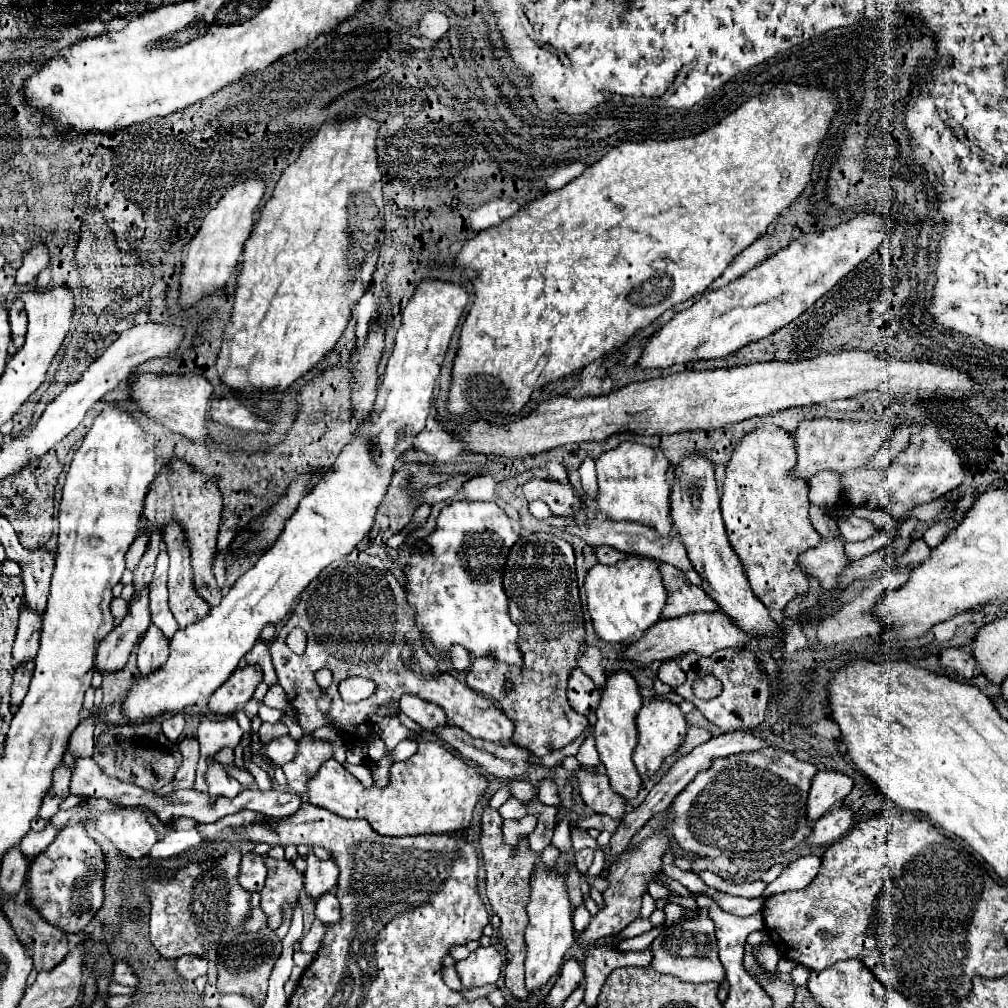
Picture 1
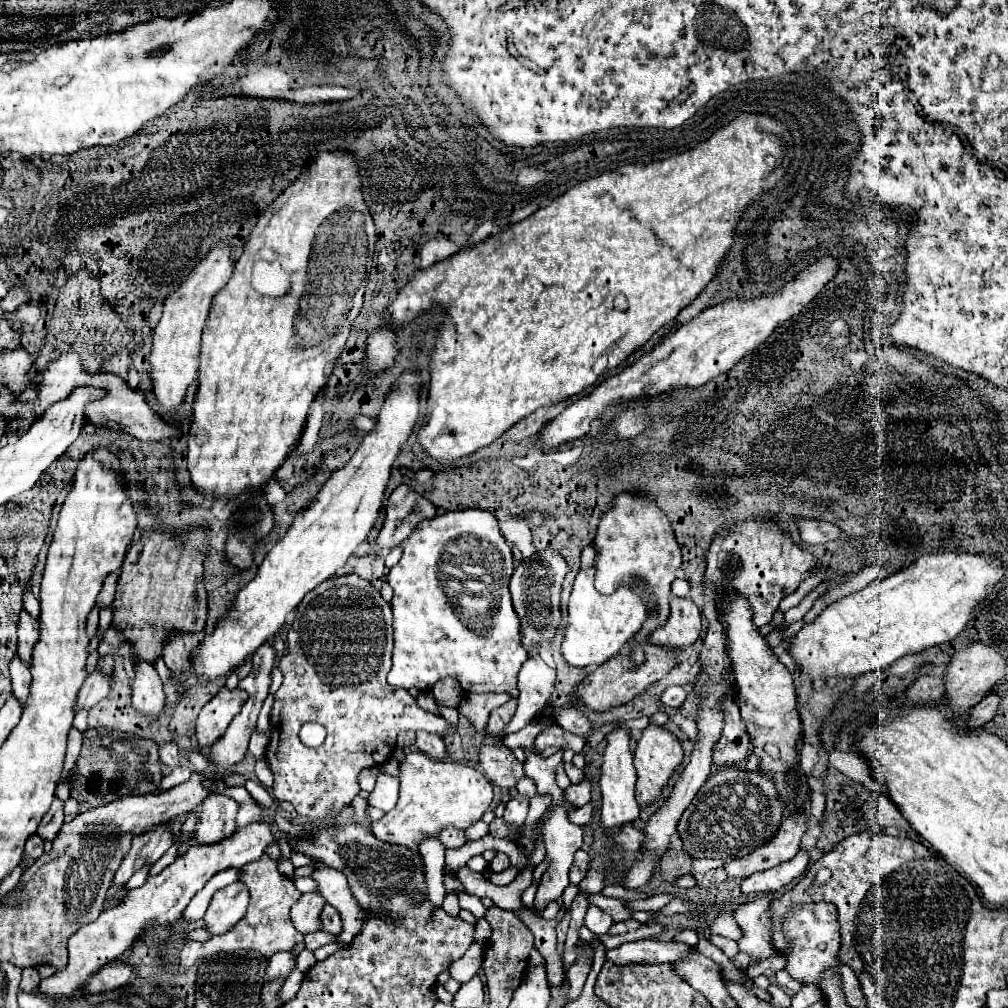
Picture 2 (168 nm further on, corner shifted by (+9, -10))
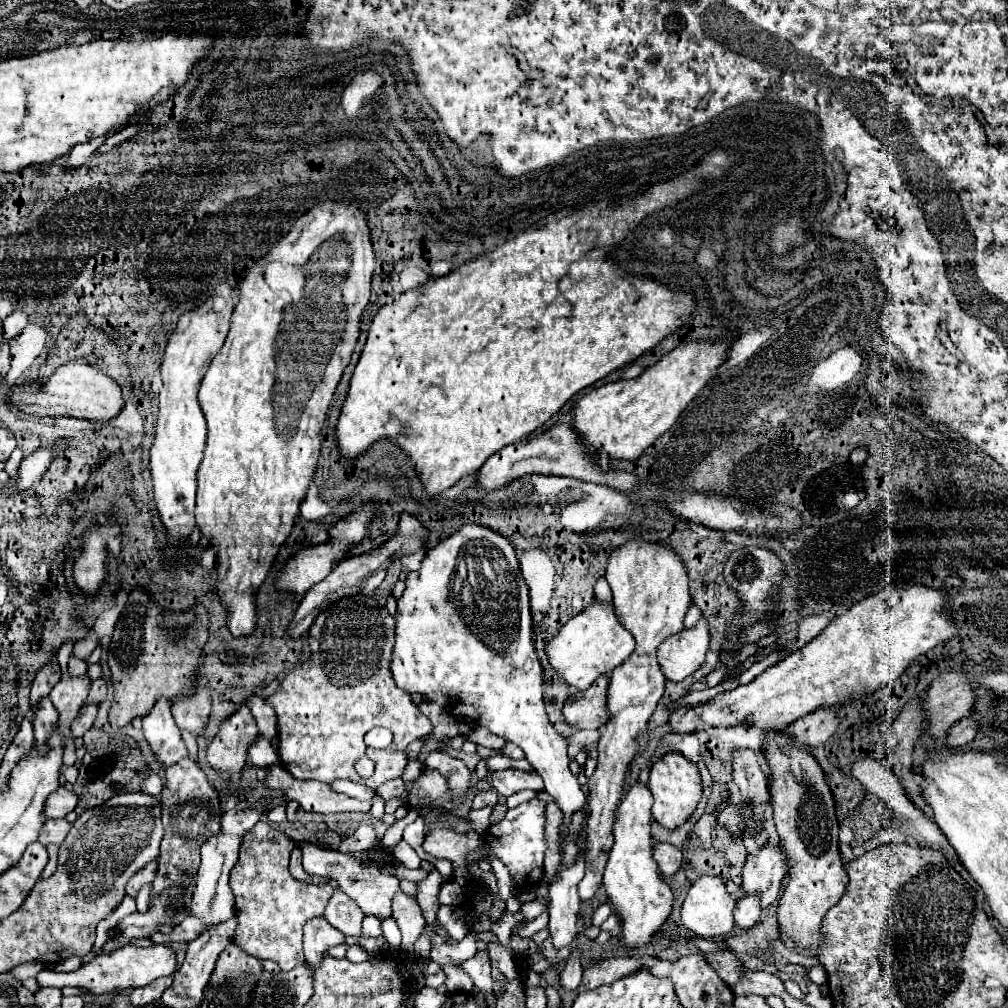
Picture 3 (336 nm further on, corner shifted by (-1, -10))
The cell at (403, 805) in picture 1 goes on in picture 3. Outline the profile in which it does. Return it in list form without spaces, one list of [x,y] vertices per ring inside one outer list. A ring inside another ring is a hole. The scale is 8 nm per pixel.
[[[422,772],[420,778],[416,780],[416,784],[406,786],[406,788],[410,792],[410,808],[420,804],[420,814],[426,808],[426,804],[430,804],[432,800],[436,800],[448,792],[446,778],[438,772]],[[418,798],[422,798],[422,800],[418,800]]]

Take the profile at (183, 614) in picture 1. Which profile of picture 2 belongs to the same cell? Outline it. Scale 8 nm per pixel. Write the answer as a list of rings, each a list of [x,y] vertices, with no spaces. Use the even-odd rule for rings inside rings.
[[[170,634],[162,648],[162,658],[170,670],[184,670],[188,666],[190,652],[198,642],[198,634]]]

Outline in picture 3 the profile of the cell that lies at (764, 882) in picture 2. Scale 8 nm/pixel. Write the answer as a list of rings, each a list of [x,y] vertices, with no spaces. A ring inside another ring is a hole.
[[[746,896],[742,900],[738,900],[736,908],[734,908],[734,922],[748,930],[752,928],[760,918],[760,898],[758,896]]]

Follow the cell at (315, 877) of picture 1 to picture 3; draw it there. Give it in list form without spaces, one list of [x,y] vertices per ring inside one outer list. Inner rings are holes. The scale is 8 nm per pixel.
[[[314,918],[304,926],[304,954],[306,966],[314,972],[324,960],[324,952],[332,946],[344,942],[344,934],[340,934],[334,926],[330,926],[324,918]]]

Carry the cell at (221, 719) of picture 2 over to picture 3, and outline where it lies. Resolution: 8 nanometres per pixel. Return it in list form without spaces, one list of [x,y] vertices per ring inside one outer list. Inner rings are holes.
[[[248,706],[226,718],[206,750],[210,766],[224,776],[238,776],[248,766],[248,750],[258,742],[258,726]]]

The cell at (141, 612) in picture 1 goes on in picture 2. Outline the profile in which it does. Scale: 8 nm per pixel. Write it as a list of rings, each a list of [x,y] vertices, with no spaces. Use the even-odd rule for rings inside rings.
[[[94,668],[94,672],[88,674],[86,682],[82,684],[82,688],[78,692],[76,710],[78,708],[90,708],[96,702],[100,702],[102,698],[106,698],[108,692],[112,690],[112,682],[114,682],[114,676],[112,674],[104,674],[102,670]]]

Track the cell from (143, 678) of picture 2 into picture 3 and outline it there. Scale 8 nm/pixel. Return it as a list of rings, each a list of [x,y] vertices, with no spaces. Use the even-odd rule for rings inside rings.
[[[160,698],[150,714],[142,720],[142,732],[150,744],[156,762],[164,768],[176,764],[180,758],[186,756],[184,740],[170,714],[170,704],[166,698]]]

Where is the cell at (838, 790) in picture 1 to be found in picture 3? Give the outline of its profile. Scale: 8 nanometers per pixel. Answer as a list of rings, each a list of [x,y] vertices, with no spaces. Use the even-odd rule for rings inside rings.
[[[768,844],[752,852],[744,866],[744,894],[760,894],[760,908],[768,908],[778,900],[782,880],[788,872],[784,854],[778,844]]]

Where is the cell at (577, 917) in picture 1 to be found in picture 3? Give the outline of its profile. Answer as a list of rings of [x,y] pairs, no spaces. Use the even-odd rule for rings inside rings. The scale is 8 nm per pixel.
[[[714,952],[714,954],[706,954],[708,964],[718,972],[718,976],[730,986],[734,988],[734,984],[740,978],[740,962],[732,952]]]

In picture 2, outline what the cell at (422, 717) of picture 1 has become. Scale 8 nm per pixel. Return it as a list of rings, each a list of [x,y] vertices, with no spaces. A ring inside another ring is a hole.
[[[418,732],[416,734],[416,746],[420,752],[424,752],[430,758],[442,760],[446,756],[446,748],[444,748],[444,740],[438,734],[426,734],[426,732]]]

